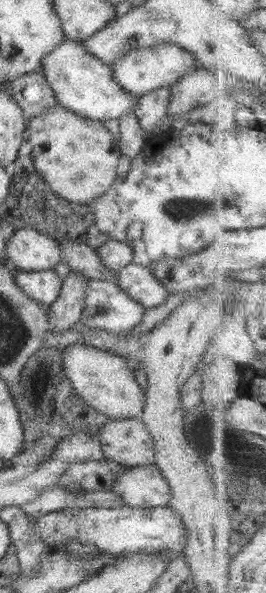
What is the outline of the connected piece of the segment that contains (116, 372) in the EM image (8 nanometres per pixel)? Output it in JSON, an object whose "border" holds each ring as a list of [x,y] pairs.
{"border":[[[82,343],[65,347],[61,352],[60,371],[72,383],[76,394],[88,406],[103,415],[115,419],[127,419],[142,414],[146,403],[146,391],[136,382],[131,367],[124,357]]]}

